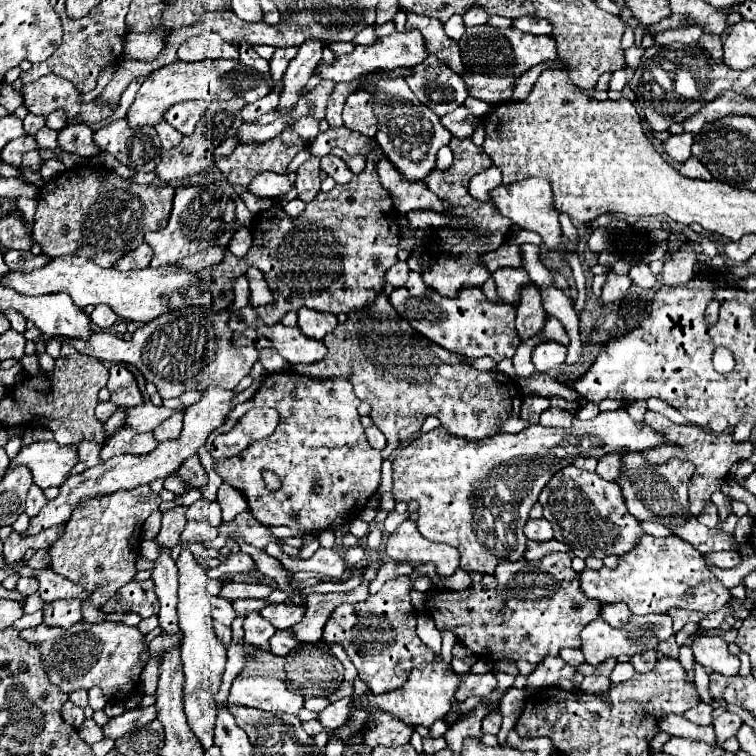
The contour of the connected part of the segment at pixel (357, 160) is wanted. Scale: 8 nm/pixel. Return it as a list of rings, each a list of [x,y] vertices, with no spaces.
[[[333,148],[333,150],[331,150],[331,155],[338,156],[342,160],[344,160],[347,166],[355,175],[360,174],[365,168],[366,158],[364,156],[349,156],[341,148]]]

